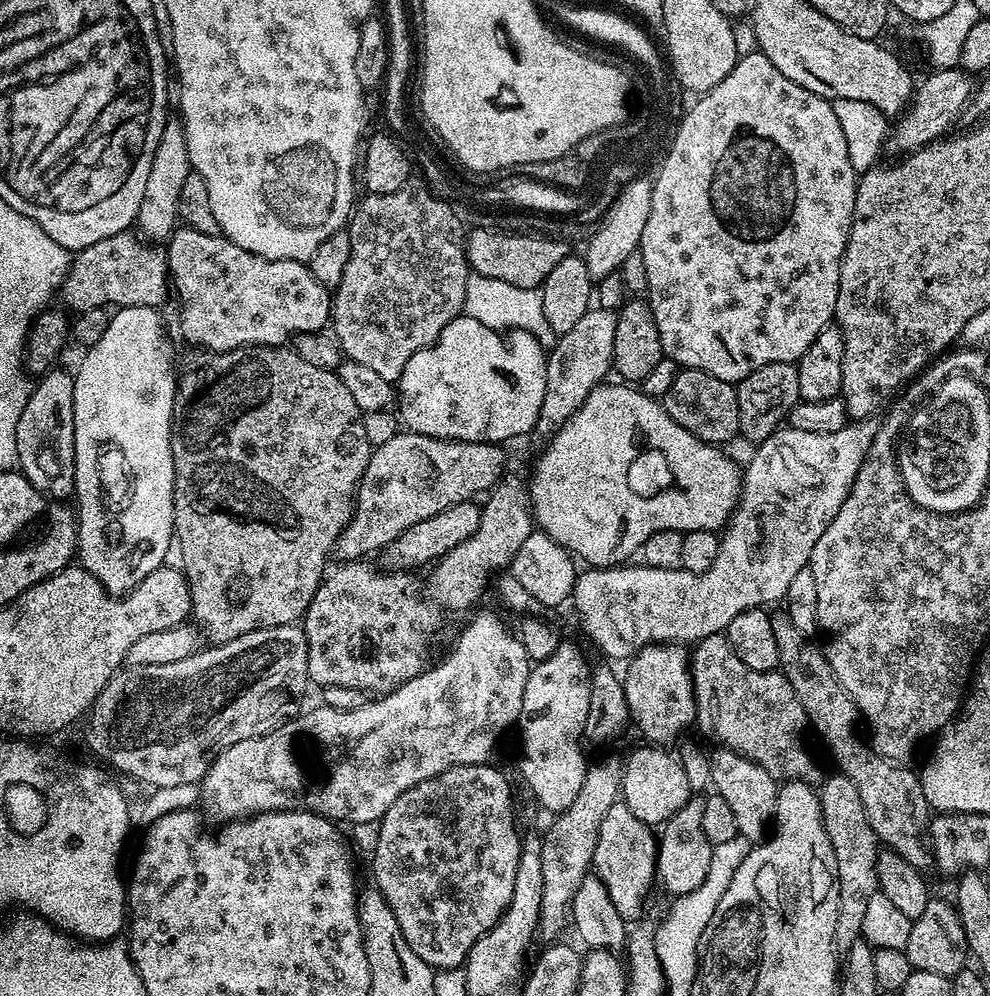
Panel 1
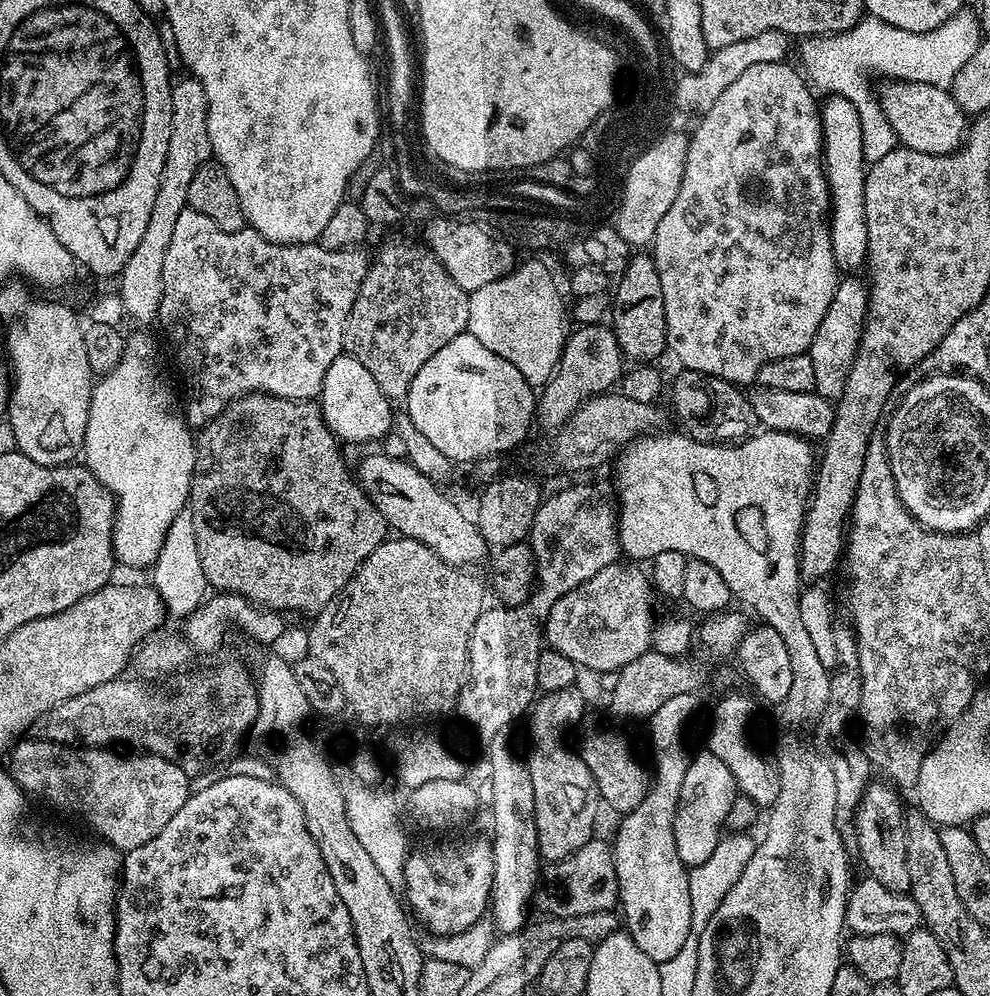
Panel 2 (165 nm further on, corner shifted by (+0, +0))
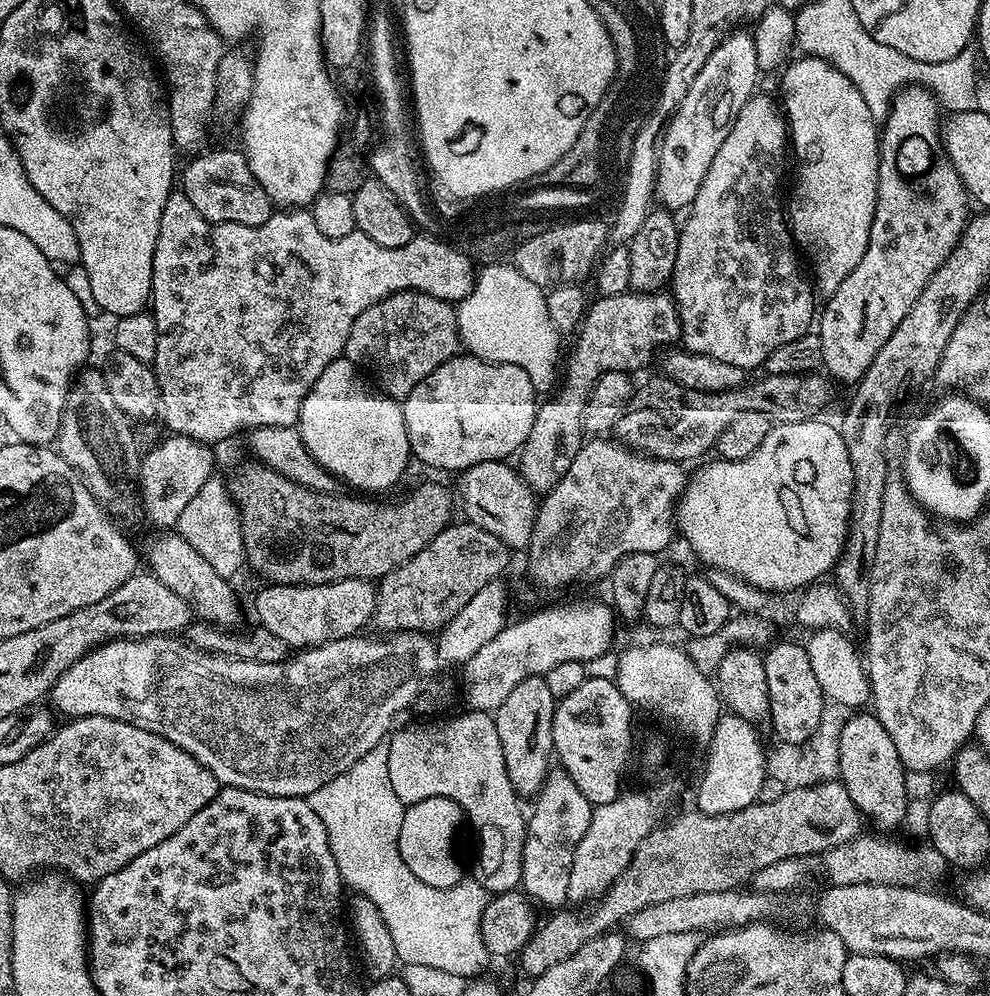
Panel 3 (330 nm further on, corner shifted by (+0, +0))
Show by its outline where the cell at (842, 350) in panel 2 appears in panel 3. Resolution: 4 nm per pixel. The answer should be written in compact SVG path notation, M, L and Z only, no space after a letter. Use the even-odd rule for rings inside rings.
M908 86L893 95L892 107L888 109L885 115L882 131L878 136L880 142L880 169L878 170L878 186L876 187L876 209L874 210L874 222L870 226L870 242L866 246L866 254L862 254L862 262L858 262L858 266L854 266L854 270L850 270L850 274L846 274L846 282L842 282L842 286L838 286L838 290L834 290L834 294L827 297L826 303L828 305L825 308L823 305L818 316L818 335L822 342L822 368L833 381L841 380L842 383L848 384L848 386L854 386L862 378L862 374L866 374L866 370L870 370L870 362L874 362L874 357L877 356L878 350L882 350L882 346L886 346L886 338L890 338L890 334L894 334L898 322L902 322L902 318L906 318L910 306L914 306L914 302L918 298L918 294L922 294L926 282L930 282L930 278L946 262L946 258L950 258L950 252L954 250L954 246L960 240L960 236L968 224L970 219L970 211L968 212L970 197L968 191L964 189L964 183L958 174L958 170L954 168L944 149L940 129L941 124L942 108L935 96L927 89Z

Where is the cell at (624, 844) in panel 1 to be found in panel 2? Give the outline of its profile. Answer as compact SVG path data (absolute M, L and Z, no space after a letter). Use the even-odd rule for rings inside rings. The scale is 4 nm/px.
M599 838L587 840L574 854L559 862L543 865L542 875L534 900L540 903L541 913L552 918L594 914L598 910L615 909L620 899L616 877L616 860L612 857L613 845Z

